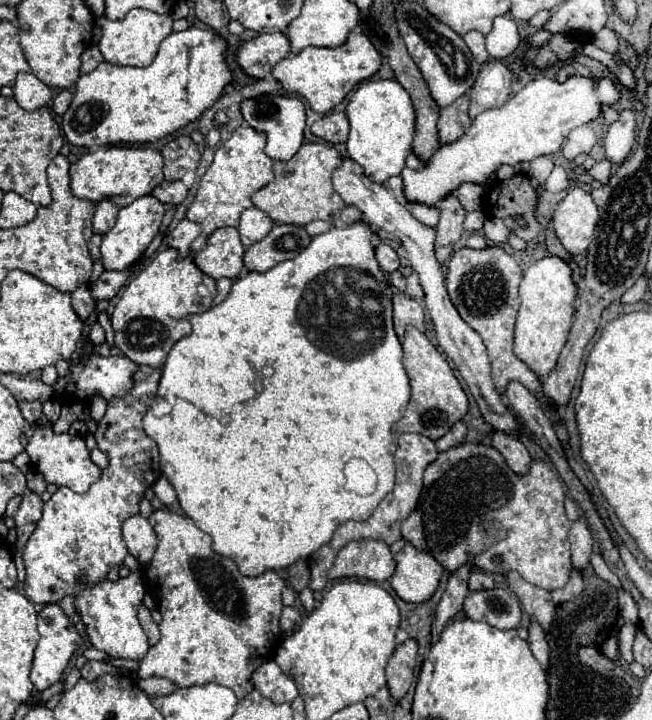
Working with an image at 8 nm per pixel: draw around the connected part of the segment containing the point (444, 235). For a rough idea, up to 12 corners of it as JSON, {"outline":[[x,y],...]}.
{"outline":[[454,193],[440,199],[436,257],[444,263],[462,237],[466,211]]}

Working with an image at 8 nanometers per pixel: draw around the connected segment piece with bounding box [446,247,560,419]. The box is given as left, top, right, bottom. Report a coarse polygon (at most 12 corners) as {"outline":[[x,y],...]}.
{"outline":[[500,247],[460,249],[446,287],[482,337],[496,391],[522,383],[560,419],[514,351],[520,265]]}

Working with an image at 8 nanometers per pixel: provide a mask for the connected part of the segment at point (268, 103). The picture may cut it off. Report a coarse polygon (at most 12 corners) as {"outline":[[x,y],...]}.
{"outline":[[262,95],[242,103],[264,131],[264,153],[288,161],[302,145],[306,113],[296,97]]}

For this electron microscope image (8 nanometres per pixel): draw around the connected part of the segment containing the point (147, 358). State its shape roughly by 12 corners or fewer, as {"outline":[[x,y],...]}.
{"outline":[[164,249],[110,321],[134,363],[162,369],[209,309],[214,279]]}

